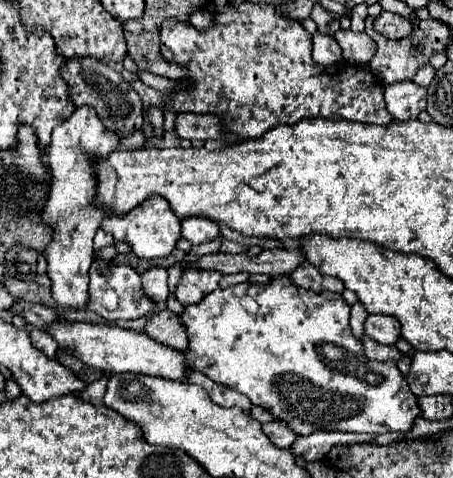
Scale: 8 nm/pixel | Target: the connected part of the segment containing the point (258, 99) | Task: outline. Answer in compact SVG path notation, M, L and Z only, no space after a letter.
M244 1L238 5L238 9L234 7L224 7L222 11L216 13L216 21L214 21L214 27L208 29L208 31L196 31L190 23L182 23L182 21L176 21L176 19L168 19L162 23L162 29L160 29L160 45L162 45L162 55L168 59L168 61L176 61L176 63L182 63L190 69L188 73L188 79L194 81L194 89L188 91L188 93L174 93L168 101L168 107L172 111L192 111L192 113L218 113L224 121L224 129L234 133L238 139L246 139L246 137L260 137L262 133L266 133L268 129L280 125L280 123L286 123L286 125L294 125L298 123L300 119L308 119L308 117L342 117L342 119L348 119L348 121L358 121L358 123L374 123L374 125L388 125L392 123L392 115L388 113L386 109L386 103L384 103L384 85L382 81L378 81L378 77L374 77L374 73L370 71L364 71L362 67L356 67L356 65L348 65L348 63L334 63L330 67L322 67L318 65L314 59L312 59L312 35L308 35L308 31L302 27L300 21L294 21L294 19L284 19L280 15L274 13L274 7L272 3L252 3L252 1Z

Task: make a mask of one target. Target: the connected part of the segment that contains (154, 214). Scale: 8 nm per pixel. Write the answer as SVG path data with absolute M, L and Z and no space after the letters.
M150 197L124 217L110 217L106 215L102 221L102 229L110 231L116 241L124 241L132 247L134 255L138 259L156 259L156 257L168 257L174 249L180 235L180 219L174 217L174 211L170 209L168 201L162 197Z

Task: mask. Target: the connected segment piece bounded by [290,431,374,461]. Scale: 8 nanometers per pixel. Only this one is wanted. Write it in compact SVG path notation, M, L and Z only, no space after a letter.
M316 431L310 437L296 437L290 445L294 457L304 457L306 461L322 461L330 447L334 445L352 445L352 443L369 443L373 434L332 433Z

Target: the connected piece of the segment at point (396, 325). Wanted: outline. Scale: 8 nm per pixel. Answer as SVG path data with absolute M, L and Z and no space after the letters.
M368 315L364 331L380 345L394 345L400 337L400 321L392 315Z

